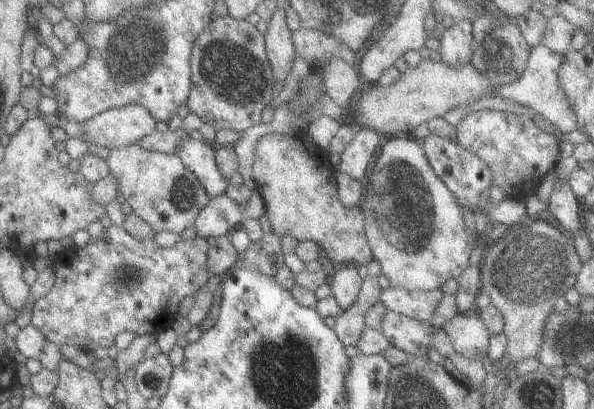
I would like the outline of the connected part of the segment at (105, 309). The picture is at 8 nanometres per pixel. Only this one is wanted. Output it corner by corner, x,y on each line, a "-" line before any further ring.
111,224
103,229
99,237
91,239
83,247
63,249
53,257
50,268
55,274
55,281
49,292
31,305
30,324
41,331
49,342
59,346
73,345
84,351
108,348
113,344
115,335
123,331
130,331
135,336
156,334
171,326
179,301
194,294
208,280
207,248
206,239
197,236
164,248
153,239
135,239
122,225

